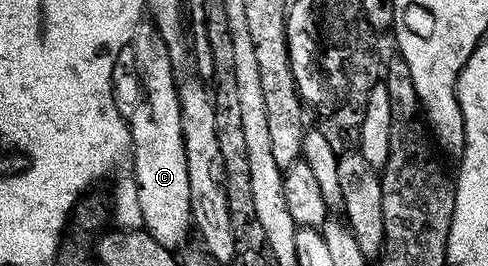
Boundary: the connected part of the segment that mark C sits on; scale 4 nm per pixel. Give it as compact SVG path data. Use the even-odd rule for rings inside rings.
M146 22L139 27L132 41L134 64L146 91L146 105L129 117L130 142L132 145L132 179L138 183L140 214L147 232L160 245L171 250L192 236L190 215L190 187L188 186L188 164L186 147L182 134L182 103L178 98L178 84L174 76L168 46L160 38L153 23Z

